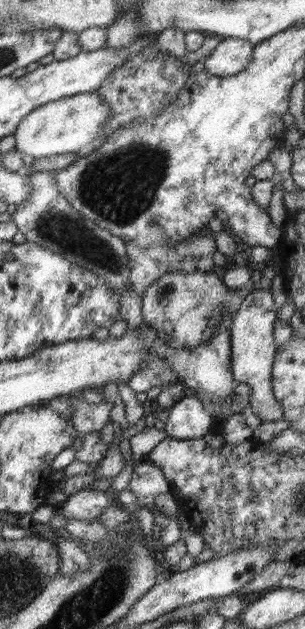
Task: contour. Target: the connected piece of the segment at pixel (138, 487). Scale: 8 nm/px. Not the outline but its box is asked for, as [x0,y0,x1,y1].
[129,454,172,510]

